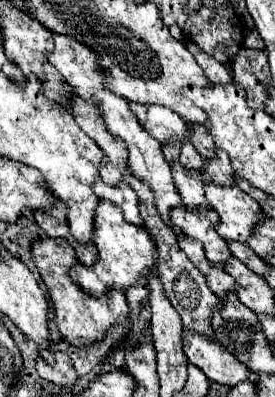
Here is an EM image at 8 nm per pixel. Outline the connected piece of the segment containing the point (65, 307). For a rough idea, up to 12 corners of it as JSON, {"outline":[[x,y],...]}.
{"outline":[[38,237],[32,259],[48,287],[54,323],[86,347],[128,315],[126,297],[92,297],[68,279],[76,251]]}

